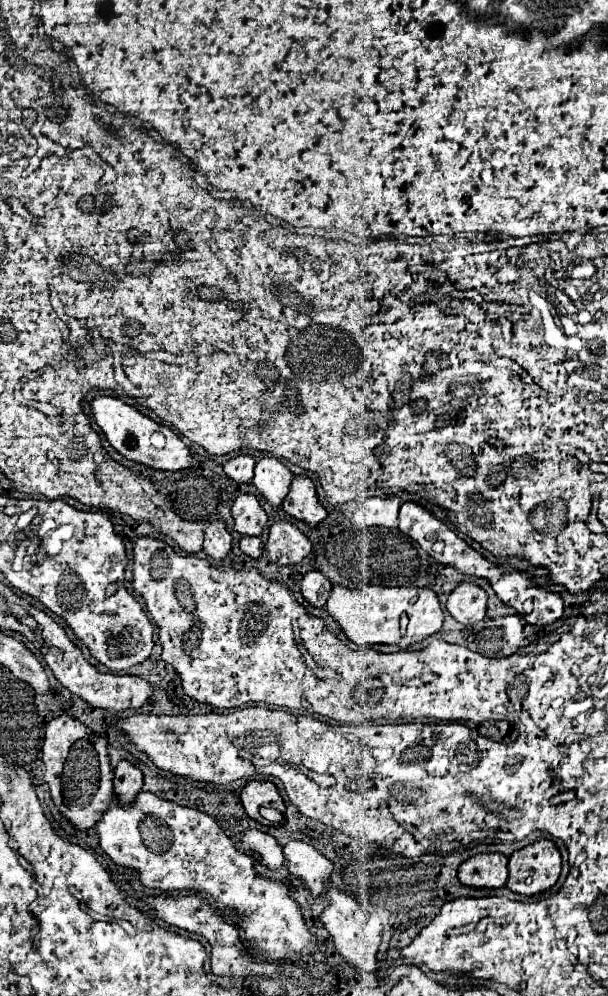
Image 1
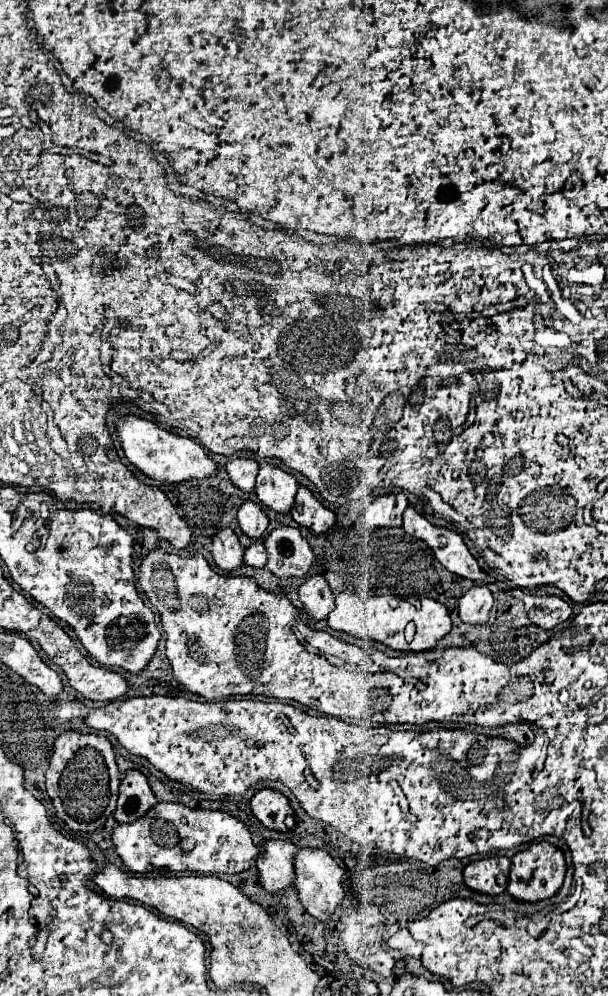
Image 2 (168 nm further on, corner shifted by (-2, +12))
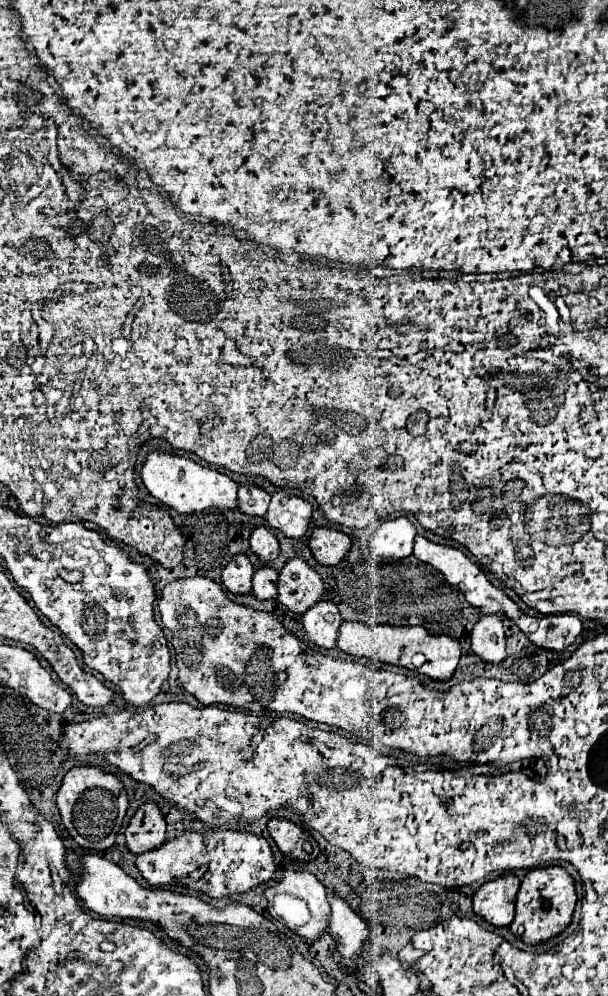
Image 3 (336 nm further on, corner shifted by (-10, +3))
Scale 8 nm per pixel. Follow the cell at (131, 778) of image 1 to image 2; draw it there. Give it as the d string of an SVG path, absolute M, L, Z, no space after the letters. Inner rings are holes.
M129 770L119 786L115 820L121 824L135 822L143 818L155 804L157 800L147 784L147 778L137 770Z

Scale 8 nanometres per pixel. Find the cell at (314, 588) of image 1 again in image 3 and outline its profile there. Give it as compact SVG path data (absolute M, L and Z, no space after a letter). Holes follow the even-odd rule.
M317 601L311 609L307 609L301 621L303 621L303 629L307 637L315 645L323 649L335 647L339 625L341 625L341 615L333 601Z

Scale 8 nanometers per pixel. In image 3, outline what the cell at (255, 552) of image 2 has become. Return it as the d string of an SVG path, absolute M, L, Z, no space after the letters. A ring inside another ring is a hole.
M263 565L255 571L253 575L253 593L259 599L271 599L277 597L277 589L275 589L275 581L277 581L277 571L271 565Z

